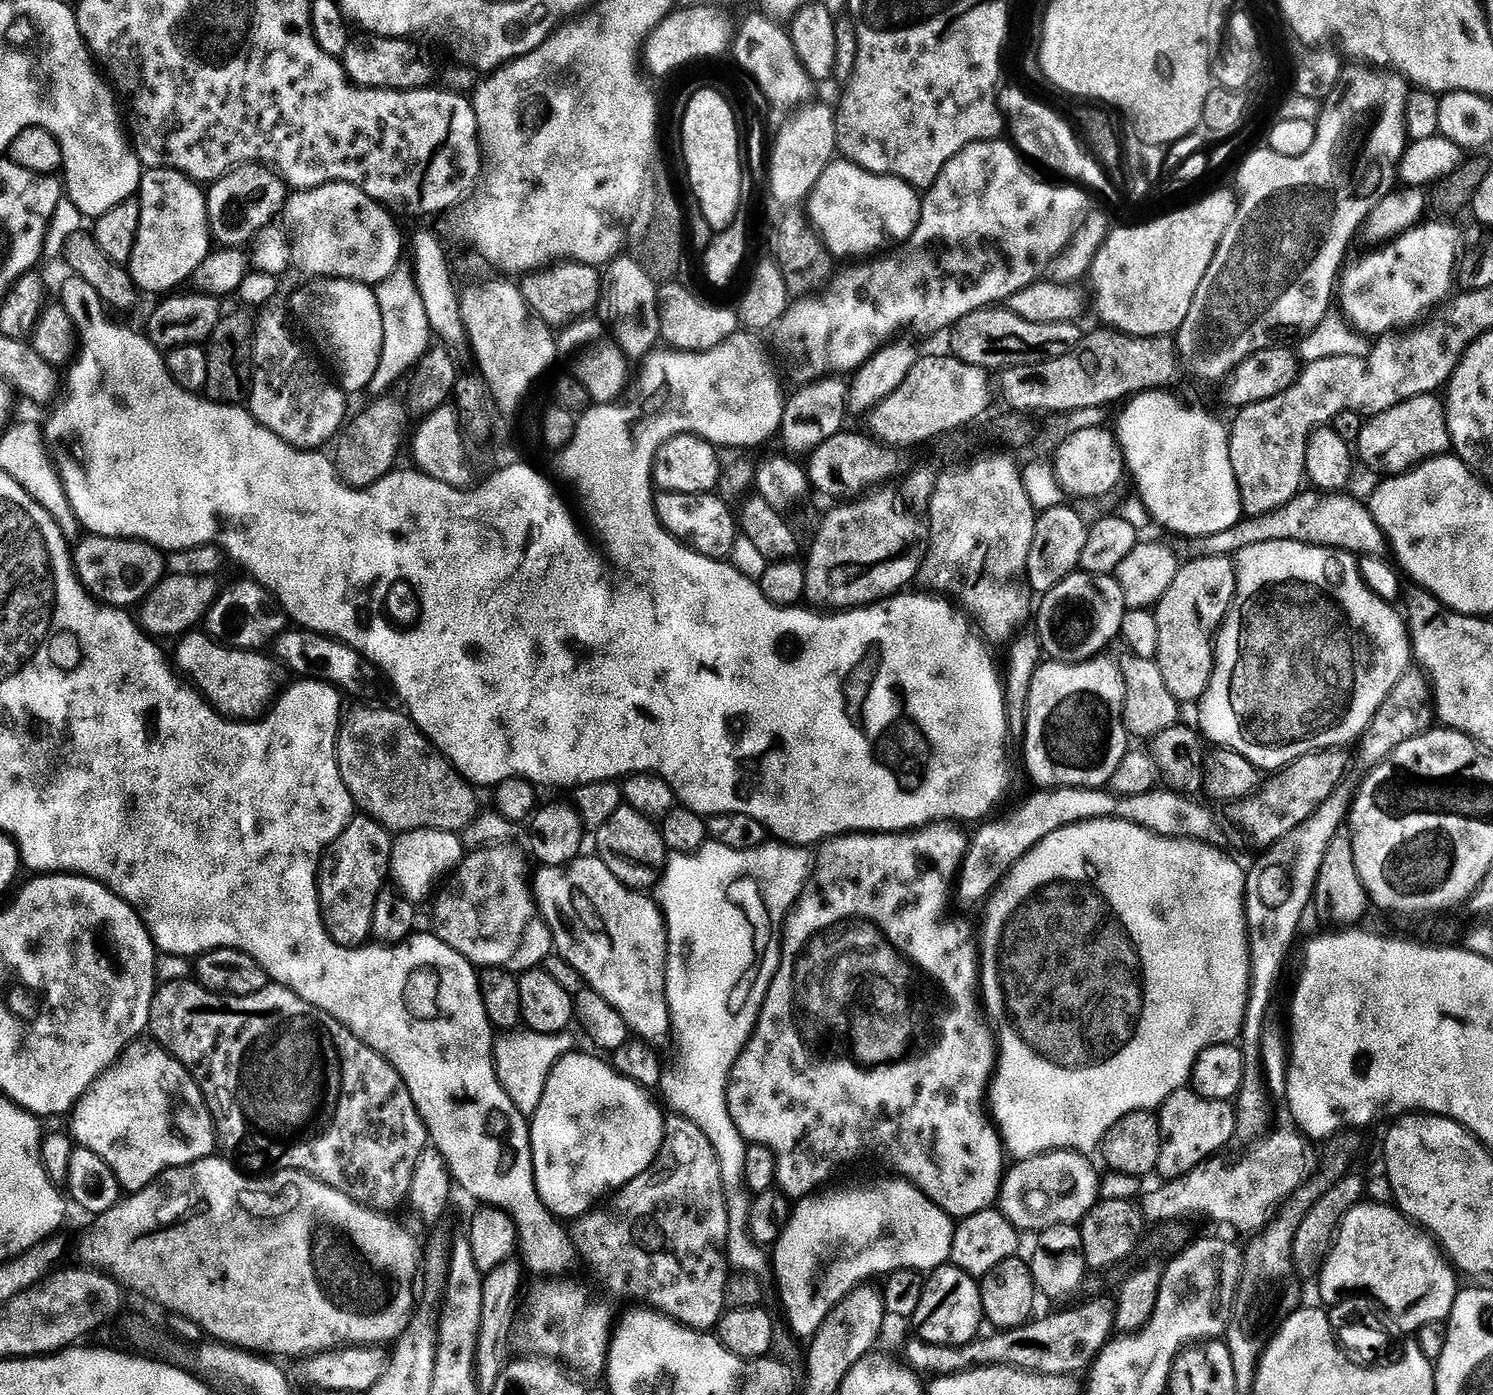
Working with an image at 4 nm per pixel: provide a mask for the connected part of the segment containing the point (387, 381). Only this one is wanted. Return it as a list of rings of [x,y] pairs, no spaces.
[[[411,275],[391,276],[390,279],[375,285],[374,291],[378,298],[378,306],[382,310],[384,345],[380,355],[380,365],[370,388],[371,391],[376,391],[376,394],[384,394],[399,376],[406,375],[412,367],[417,367],[421,363],[434,344],[434,335],[427,318],[426,307],[423,305],[422,294],[416,288],[416,281]]]

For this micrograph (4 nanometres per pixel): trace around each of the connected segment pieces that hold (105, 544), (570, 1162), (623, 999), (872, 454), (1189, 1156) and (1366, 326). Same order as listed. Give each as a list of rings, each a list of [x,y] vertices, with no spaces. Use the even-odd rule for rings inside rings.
[[[85,535],[73,549],[73,564],[80,584],[101,603],[117,608],[132,608],[144,602],[147,595],[167,575],[165,553],[142,540],[112,539],[109,536]]]
[[[572,1054],[561,1055],[552,1069],[552,1073],[547,1080],[545,1092],[541,1098],[541,1102],[537,1110],[530,1118],[530,1131],[532,1134],[532,1165],[534,1166],[534,1178],[536,1179],[536,1189],[542,1198],[542,1202],[548,1207],[549,1212],[557,1217],[563,1218],[568,1222],[575,1221],[577,1218],[587,1216],[601,1203],[600,1200],[611,1197],[613,1194],[626,1187],[630,1182],[634,1182],[634,1178],[638,1178],[643,1172],[649,1171],[655,1165],[660,1148],[664,1144],[665,1128],[652,1128],[652,1124],[656,1124],[656,1120],[666,1120],[665,1113],[662,1112],[656,1116],[656,1111],[661,1108],[657,1101],[652,1101],[649,1089],[640,1087],[627,1076],[617,1072],[611,1063],[606,1059],[599,1060],[596,1056],[588,1054]]]
[[[589,854],[588,857],[586,856],[587,855],[583,858],[573,860],[567,867],[544,866],[539,869],[541,872],[537,874],[536,882],[534,881],[535,900],[539,905],[539,910],[544,914],[548,914],[548,911],[561,912],[561,914],[572,923],[572,936],[584,947],[584,953],[581,954],[580,961],[576,964],[577,970],[584,975],[584,984],[604,998],[606,1002],[622,1016],[628,1024],[629,1029],[631,1029],[645,1044],[657,1046],[656,1044],[664,1044],[667,1040],[669,1043],[670,1037],[673,1035],[672,1015],[668,1009],[668,995],[664,989],[664,971],[668,965],[668,953],[670,949],[668,947],[668,925],[664,923],[664,913],[661,912],[659,904],[656,903],[651,895],[634,888],[627,888],[618,878],[614,878],[610,866],[606,866],[606,862],[602,862],[599,856],[595,854]]]
[[[843,430],[828,441],[822,442],[812,452],[808,460],[810,462],[807,461],[806,464],[808,482],[815,491],[817,488],[824,496],[859,498],[872,492],[877,486],[887,485],[903,477],[904,456],[903,451],[888,447],[871,435],[859,436],[856,432]]]
[[[1185,1090],[1170,1097],[1159,1113],[1164,1139],[1164,1168],[1167,1181],[1184,1177],[1196,1166],[1213,1159],[1234,1138],[1240,1125],[1235,1107],[1226,1100],[1202,1100]],[[1164,1112],[1164,1113],[1163,1113]]]
[[[1438,220],[1421,222],[1409,232],[1404,232],[1383,246],[1377,252],[1364,256],[1352,269],[1342,276],[1344,293],[1338,296],[1344,319],[1363,337],[1381,338],[1397,330],[1407,329],[1423,312],[1436,308],[1452,292],[1456,284],[1456,263],[1460,260],[1460,251],[1464,248],[1464,236],[1452,224],[1442,224]]]

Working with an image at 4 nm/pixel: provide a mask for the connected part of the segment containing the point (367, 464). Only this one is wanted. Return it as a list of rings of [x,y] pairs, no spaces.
[[[391,396],[379,397],[366,412],[355,416],[347,425],[344,437],[337,443],[338,452],[334,454],[337,473],[347,481],[353,489],[368,488],[393,471],[404,428],[408,422],[405,408]]]

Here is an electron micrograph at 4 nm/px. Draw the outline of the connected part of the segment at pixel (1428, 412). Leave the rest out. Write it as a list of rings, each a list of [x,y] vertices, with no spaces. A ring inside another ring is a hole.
[[[1432,394],[1416,396],[1371,417],[1372,425],[1365,430],[1364,437],[1360,440],[1359,459],[1368,460],[1369,466],[1376,472],[1403,474],[1421,463],[1422,457],[1431,457],[1432,443],[1435,442],[1436,436],[1443,437],[1448,430],[1445,405],[1441,401],[1439,404],[1434,397]],[[1419,448],[1421,456],[1416,453]]]

